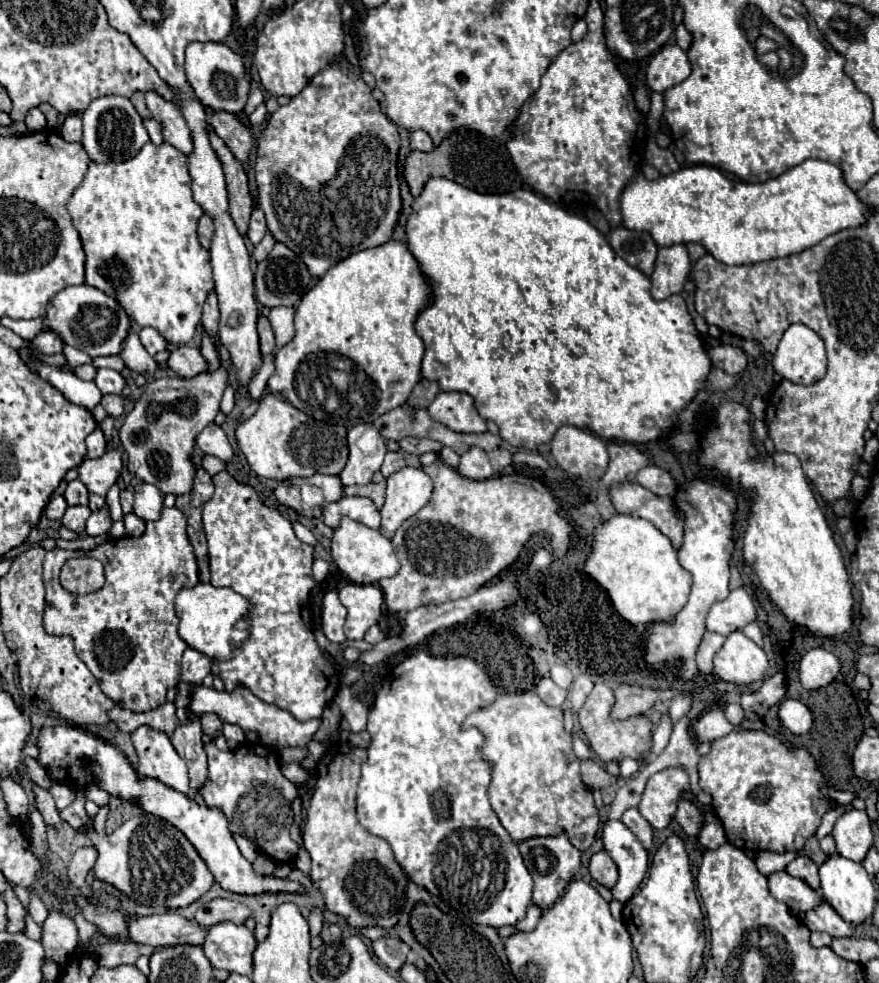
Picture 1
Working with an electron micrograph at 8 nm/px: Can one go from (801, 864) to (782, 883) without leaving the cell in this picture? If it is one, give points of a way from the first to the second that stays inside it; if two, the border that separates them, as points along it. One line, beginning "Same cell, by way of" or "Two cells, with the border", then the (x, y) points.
Two cells, with the border (786, 871), (790, 876), (804, 880), (808, 886), (819, 889)

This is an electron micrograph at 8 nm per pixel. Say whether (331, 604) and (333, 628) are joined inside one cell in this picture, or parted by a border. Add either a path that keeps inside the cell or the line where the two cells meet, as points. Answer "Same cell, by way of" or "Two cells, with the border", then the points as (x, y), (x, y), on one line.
Same cell, by way of (328, 620)

